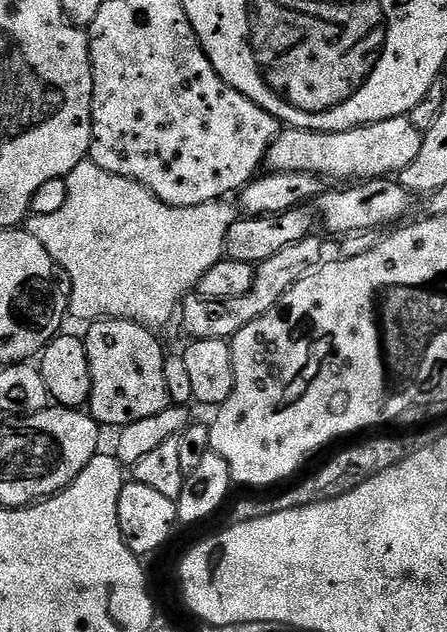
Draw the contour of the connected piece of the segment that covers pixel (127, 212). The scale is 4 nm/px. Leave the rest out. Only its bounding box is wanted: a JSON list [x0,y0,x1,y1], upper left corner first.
[26,194,238,333]

